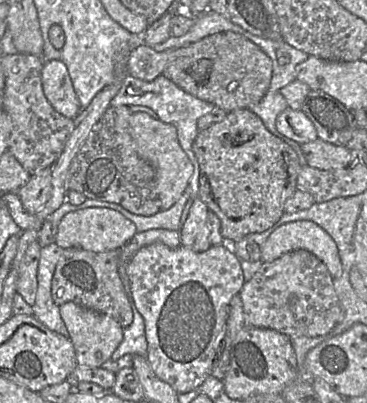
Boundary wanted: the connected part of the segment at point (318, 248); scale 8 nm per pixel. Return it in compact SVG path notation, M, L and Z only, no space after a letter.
M294 221L277 228L263 244L261 260L271 262L294 250L307 250L317 256L334 279L342 275L342 263L336 242L313 221Z

